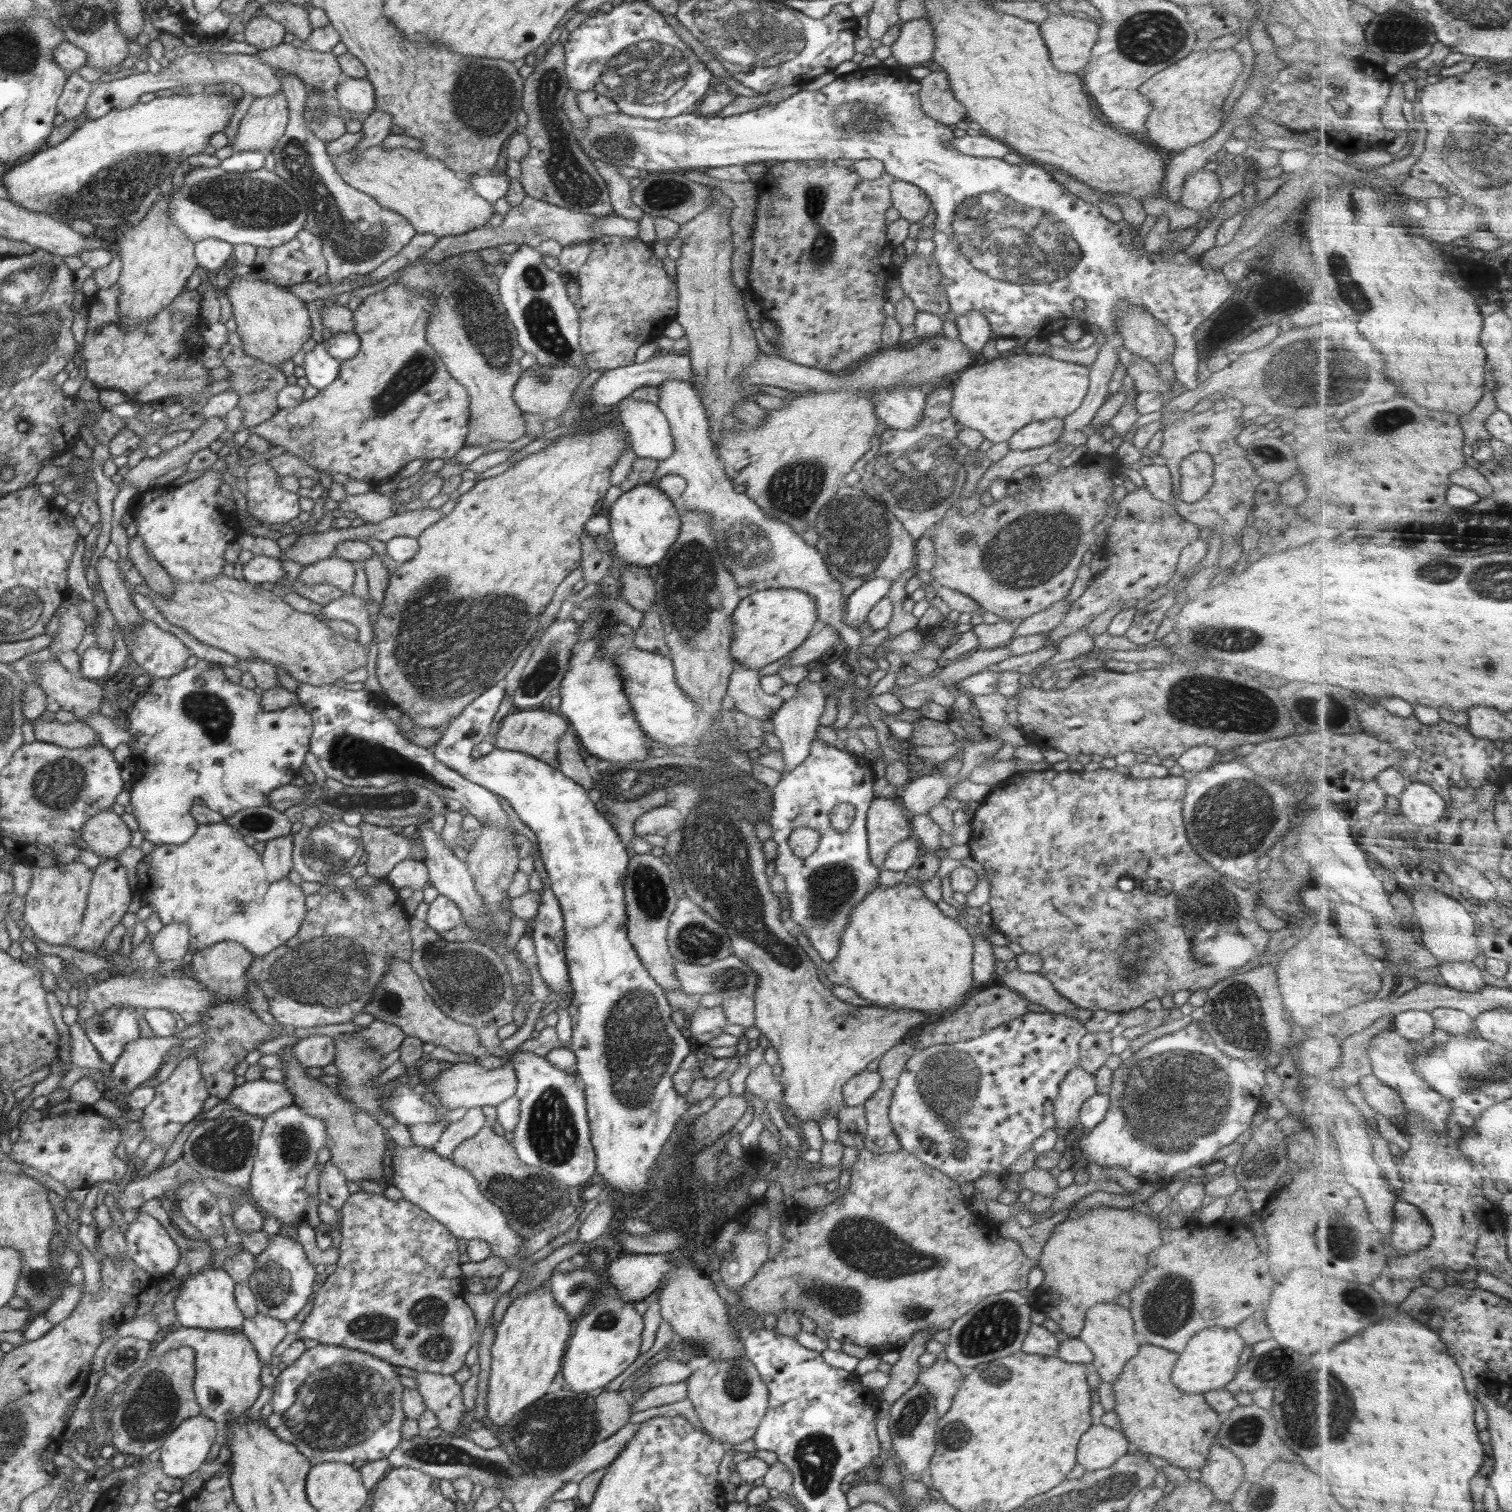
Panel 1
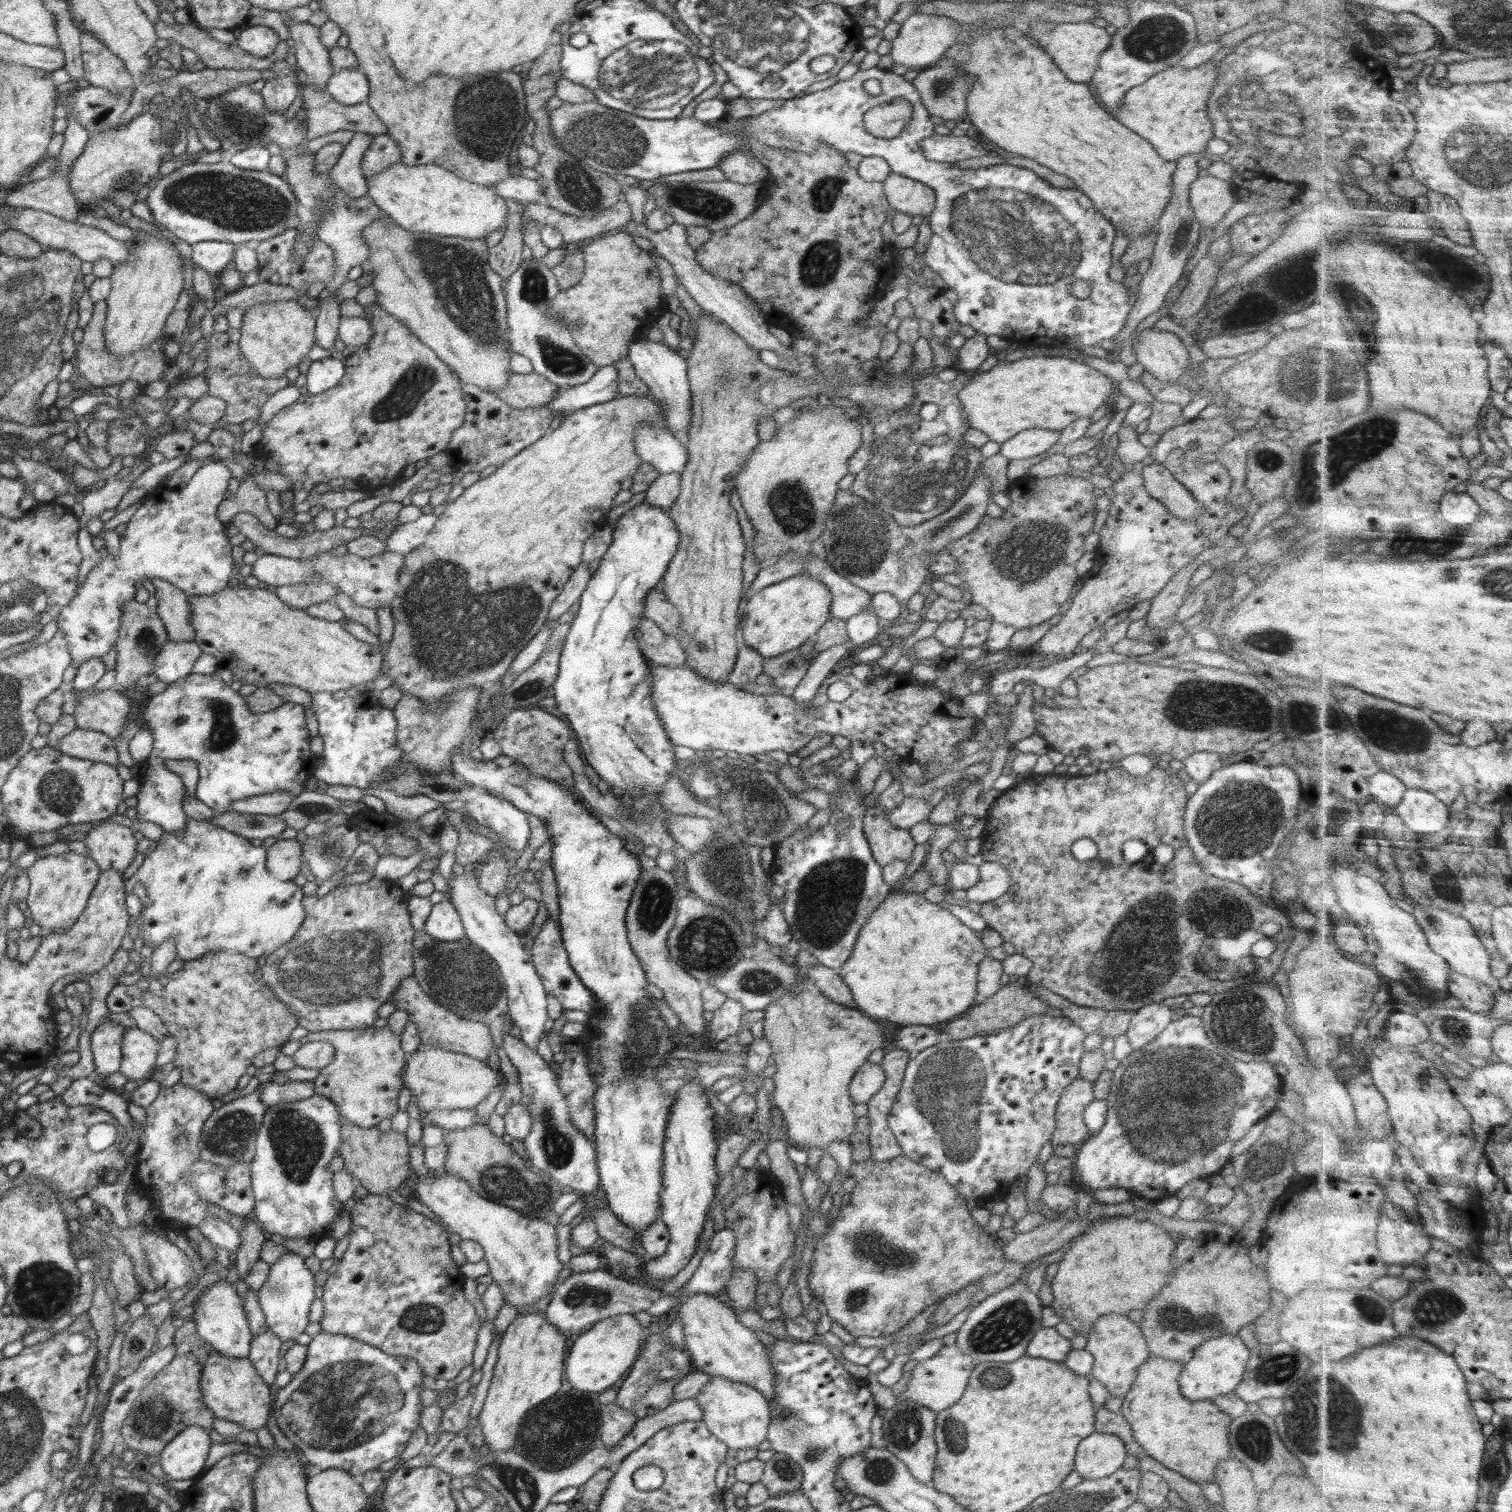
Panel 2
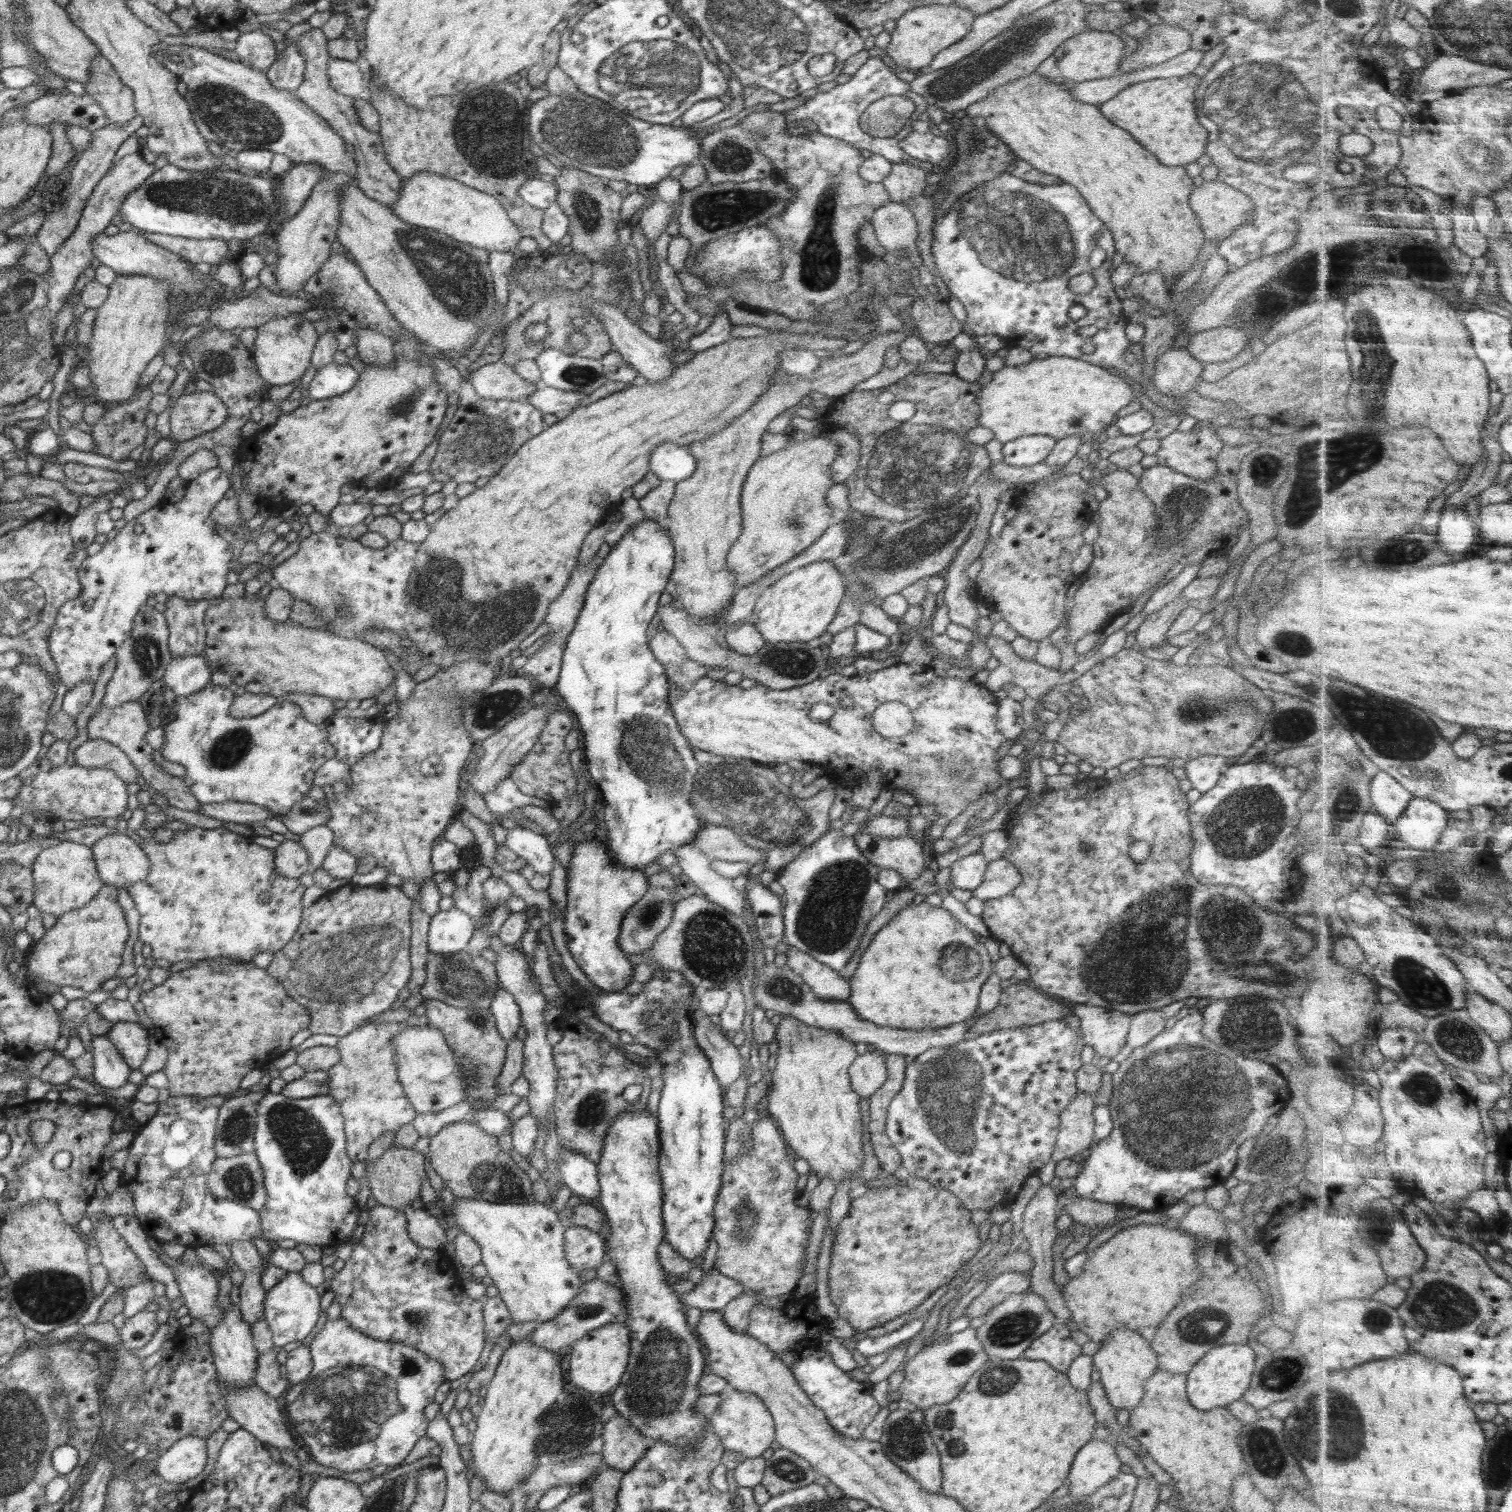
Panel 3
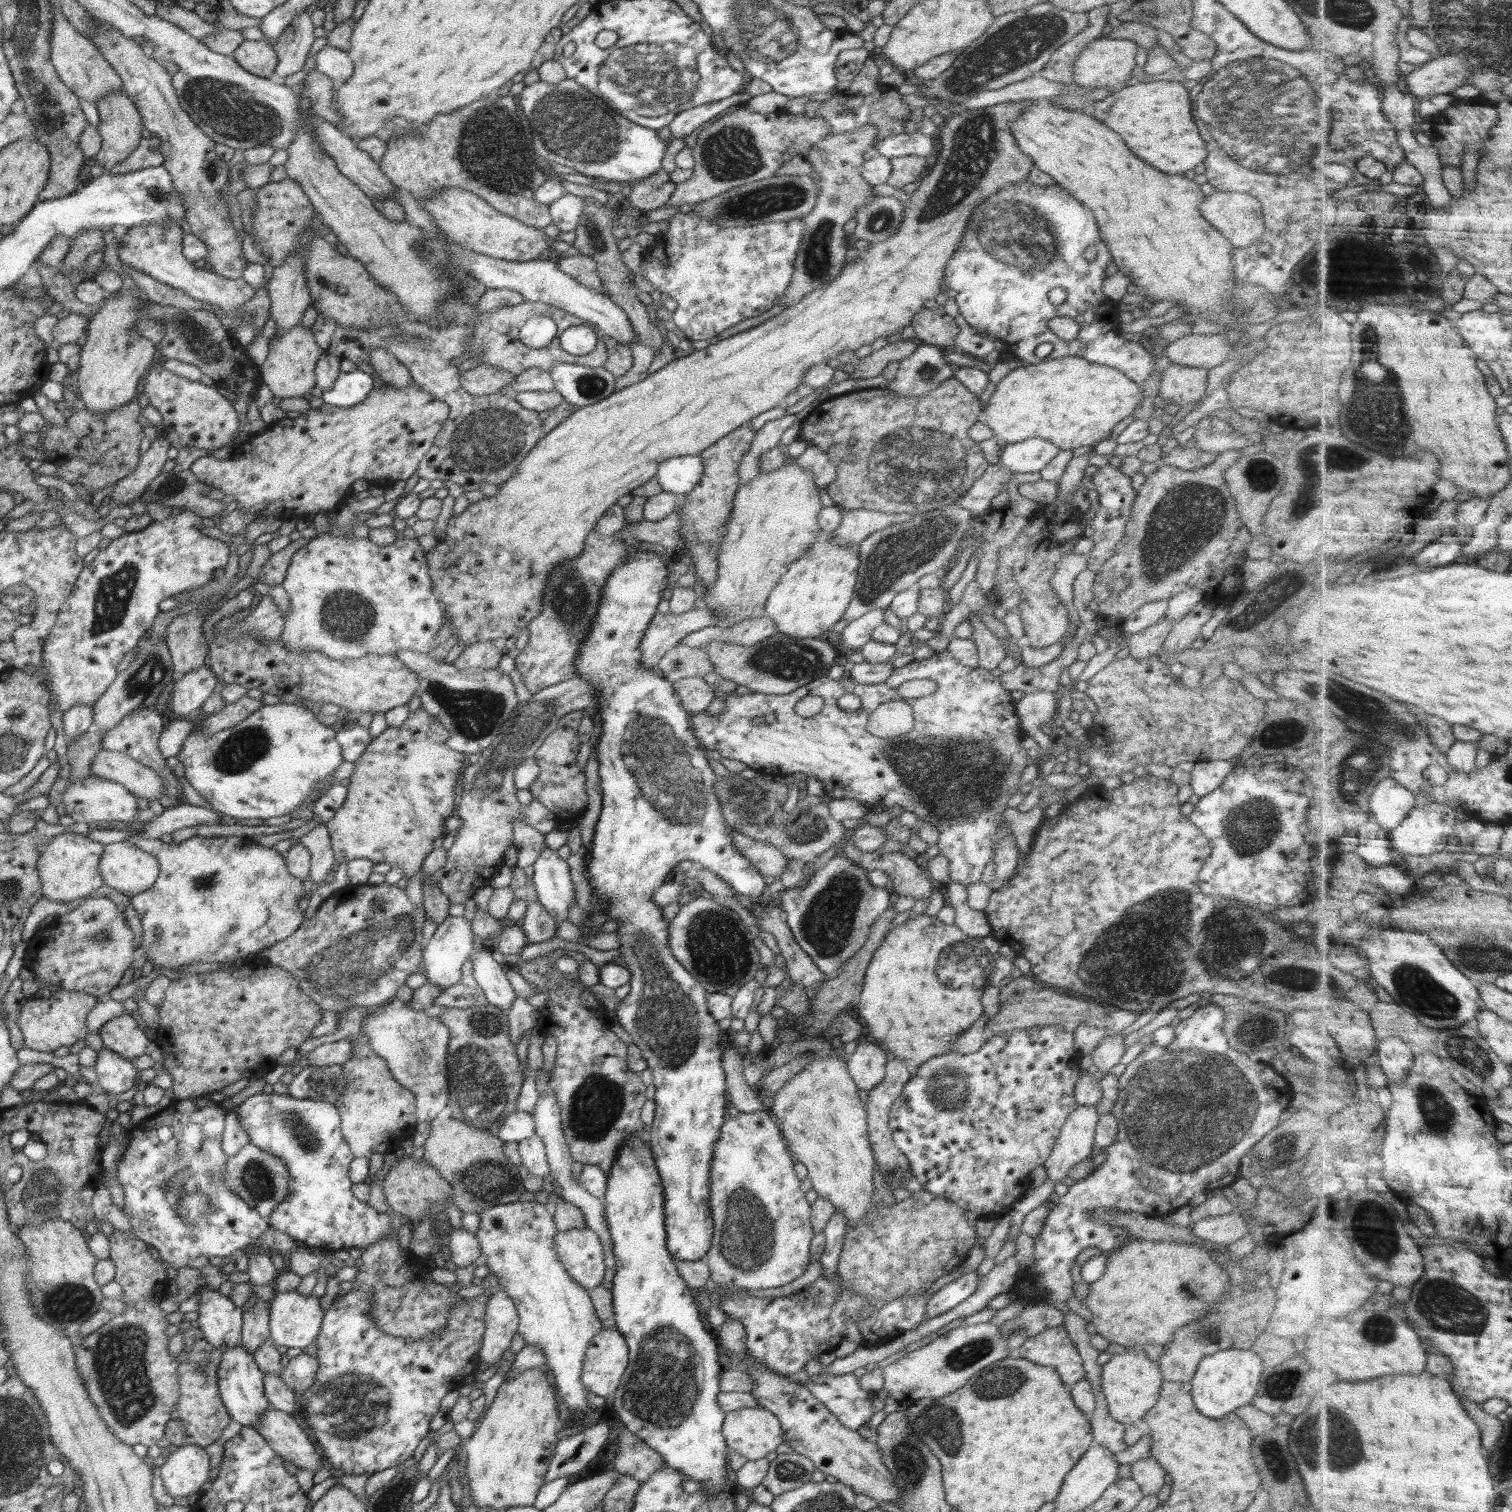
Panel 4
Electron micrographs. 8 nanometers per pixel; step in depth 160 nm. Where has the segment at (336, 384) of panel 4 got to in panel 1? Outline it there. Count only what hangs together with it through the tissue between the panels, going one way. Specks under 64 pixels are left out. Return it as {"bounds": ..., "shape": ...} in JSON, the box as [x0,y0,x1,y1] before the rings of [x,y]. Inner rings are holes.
{"bounds":[304,342,341,390],"shape":[[[326,342],[318,343],[312,351],[305,354],[304,370],[310,386],[322,390],[332,384],[340,372],[341,361],[330,356]]]}

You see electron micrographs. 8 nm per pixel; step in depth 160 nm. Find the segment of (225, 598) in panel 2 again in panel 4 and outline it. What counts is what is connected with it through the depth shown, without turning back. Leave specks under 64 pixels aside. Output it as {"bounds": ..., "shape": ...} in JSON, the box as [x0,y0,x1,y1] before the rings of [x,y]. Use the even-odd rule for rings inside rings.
{"bounds":[208,631,418,715],"shape":[[[214,631],[214,638],[208,647],[208,668],[215,677],[222,683],[234,683],[246,689],[258,689],[262,693],[274,694],[274,696],[282,696],[283,694],[295,694],[306,700],[312,700],[318,703],[332,703],[346,708],[348,711],[356,712],[356,715],[364,712],[386,712],[391,708],[406,705],[410,699],[418,695],[418,675],[410,671],[400,659],[395,655],[384,654],[384,656],[372,656],[366,654],[364,658],[358,660],[330,660],[328,656],[324,656],[322,652],[308,652],[307,656],[298,656],[292,654],[284,648],[284,644],[278,640],[270,640],[268,644],[260,646],[256,638],[252,635],[240,638],[238,642],[230,642],[226,638],[226,631]]]}

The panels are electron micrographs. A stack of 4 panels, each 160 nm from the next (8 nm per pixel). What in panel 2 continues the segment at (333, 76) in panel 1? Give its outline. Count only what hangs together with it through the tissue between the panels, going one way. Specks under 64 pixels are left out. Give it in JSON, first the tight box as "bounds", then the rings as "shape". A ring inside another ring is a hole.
{"bounds":[154,20,289,70],"shape":[[[161,20],[154,22],[155,33],[159,38],[166,38],[166,40],[171,40],[181,44],[182,48],[189,48],[198,54],[198,58],[210,68],[229,68],[229,69],[256,69],[264,70],[272,66],[277,60],[285,59],[289,56],[289,46],[284,46],[284,40],[279,39],[278,48],[274,51],[274,56],[269,56],[266,58],[260,58],[248,54],[243,51],[242,48],[232,45],[228,46],[228,43],[219,42],[214,39],[210,34],[202,31],[192,23],[181,24],[176,22],[175,24],[166,24]]]}

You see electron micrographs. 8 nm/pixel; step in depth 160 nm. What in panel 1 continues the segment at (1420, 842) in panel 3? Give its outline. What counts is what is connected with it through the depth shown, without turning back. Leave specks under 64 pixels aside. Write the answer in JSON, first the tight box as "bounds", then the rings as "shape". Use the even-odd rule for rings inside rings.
{"bounds":[1400,782,1447,829],"shape":[[[1410,782],[1400,798],[1403,816],[1412,821],[1414,826],[1433,829],[1446,814],[1447,800],[1432,785]]]}

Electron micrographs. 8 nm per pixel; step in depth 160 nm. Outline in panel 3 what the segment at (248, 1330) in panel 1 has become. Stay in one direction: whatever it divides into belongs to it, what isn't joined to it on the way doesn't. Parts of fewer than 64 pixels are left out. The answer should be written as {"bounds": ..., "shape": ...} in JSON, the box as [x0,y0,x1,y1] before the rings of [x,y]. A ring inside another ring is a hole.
{"bounds":[254,1347,291,1401],"shape":[[[276,1347],[266,1354],[259,1353],[258,1368],[254,1380],[255,1384],[265,1393],[281,1401],[283,1394],[290,1388],[291,1384],[287,1379],[280,1377],[281,1364],[276,1360],[276,1353]]]}

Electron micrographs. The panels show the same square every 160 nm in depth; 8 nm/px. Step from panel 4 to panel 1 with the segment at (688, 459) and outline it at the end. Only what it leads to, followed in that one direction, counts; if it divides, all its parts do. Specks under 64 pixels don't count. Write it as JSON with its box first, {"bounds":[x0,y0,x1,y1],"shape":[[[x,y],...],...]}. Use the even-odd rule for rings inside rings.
{"bounds":[616,397,674,461],"shape":[[[626,397],[616,406],[621,424],[632,441],[632,450],[640,458],[663,461],[674,452],[674,441],[668,419],[656,403],[640,402]]]}

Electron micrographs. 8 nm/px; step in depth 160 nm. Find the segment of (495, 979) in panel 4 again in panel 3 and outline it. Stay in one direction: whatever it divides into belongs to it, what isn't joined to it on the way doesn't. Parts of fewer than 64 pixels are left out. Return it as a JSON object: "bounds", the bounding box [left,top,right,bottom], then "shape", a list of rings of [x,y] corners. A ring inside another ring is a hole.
{"bounds":[490,978,520,1043],"shape":[[[498,978],[493,993],[490,1011],[494,1015],[498,1032],[508,1043],[509,1040],[515,1038],[520,1028],[520,1009],[513,996],[503,989]]]}

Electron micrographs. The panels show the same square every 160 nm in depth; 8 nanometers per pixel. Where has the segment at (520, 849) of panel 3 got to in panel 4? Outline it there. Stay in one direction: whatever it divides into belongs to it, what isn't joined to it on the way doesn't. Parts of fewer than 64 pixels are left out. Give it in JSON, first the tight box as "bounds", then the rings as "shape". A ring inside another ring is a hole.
{"bounds":[533,847,575,921],"shape":[[[544,847],[533,864],[533,884],[540,905],[558,921],[568,921],[568,907],[575,900],[568,863],[557,851]]]}

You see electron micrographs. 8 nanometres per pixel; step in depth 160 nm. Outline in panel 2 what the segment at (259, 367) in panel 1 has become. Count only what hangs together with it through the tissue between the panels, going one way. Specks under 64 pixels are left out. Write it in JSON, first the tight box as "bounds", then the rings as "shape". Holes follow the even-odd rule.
{"bounds":[203,332,289,430],"shape":[[[216,332],[210,336],[206,364],[203,375],[209,386],[208,394],[221,398],[226,402],[225,416],[217,423],[212,424],[211,430],[222,428],[226,422],[230,424],[242,424],[246,420],[257,421],[264,403],[281,388],[286,388],[289,381],[286,376],[278,378],[264,378],[257,374],[252,365],[246,360],[239,344],[232,342],[230,336],[224,332]]]}

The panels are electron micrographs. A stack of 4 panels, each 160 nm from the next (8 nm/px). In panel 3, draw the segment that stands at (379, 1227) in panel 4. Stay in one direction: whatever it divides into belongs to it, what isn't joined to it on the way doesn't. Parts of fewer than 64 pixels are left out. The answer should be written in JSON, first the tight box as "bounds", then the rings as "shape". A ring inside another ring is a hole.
{"bounds":[254,1092,365,1247],"shape":[[[267,1092],[256,1107],[254,1152],[264,1171],[267,1199],[258,1211],[262,1223],[262,1237],[270,1241],[292,1240],[299,1247],[311,1244],[338,1246],[351,1240],[353,1232],[365,1216],[356,1200],[346,1190],[347,1180],[352,1177],[352,1160],[348,1157],[344,1131],[345,1119],[340,1105],[330,1096],[288,1098],[282,1094]]]}

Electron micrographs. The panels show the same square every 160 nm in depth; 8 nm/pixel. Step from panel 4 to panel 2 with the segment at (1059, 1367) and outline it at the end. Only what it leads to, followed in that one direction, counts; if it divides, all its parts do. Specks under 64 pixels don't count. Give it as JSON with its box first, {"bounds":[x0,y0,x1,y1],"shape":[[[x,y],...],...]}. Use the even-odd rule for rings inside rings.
{"bounds":[1025,1327,1072,1363],"shape":[[[1040,1327],[1027,1343],[1025,1354],[1034,1358],[1045,1358],[1050,1362],[1064,1363],[1072,1350],[1070,1339],[1061,1336],[1054,1327]]]}

